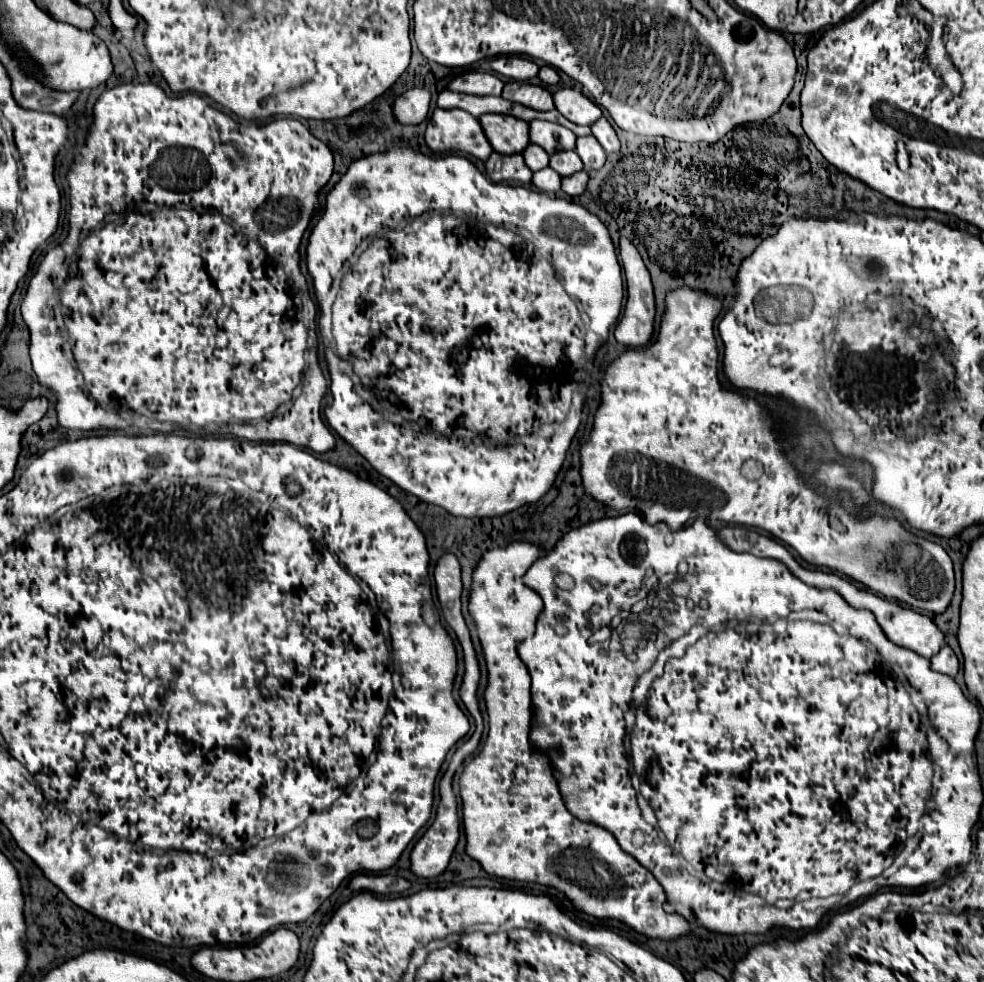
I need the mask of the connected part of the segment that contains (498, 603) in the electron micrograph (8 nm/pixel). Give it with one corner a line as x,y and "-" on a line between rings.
515,541
507,547
491,549
491,553
483,553
483,561
471,575
471,591
469,591
469,615
477,627
477,637
483,649
485,665
487,665
487,687
483,693
485,709
489,715
489,733
483,749
465,765
459,777
459,795
463,803
463,829
467,847
465,853
479,861
483,871
523,883
539,883
547,887
555,887
561,891
579,913
591,915
599,921
615,919
631,927
633,931
661,941
675,941
679,937
691,935
691,923
679,913
667,913
663,905
667,903
665,889
653,877
649,869
639,865
635,857
625,853
617,839
603,827
591,821
579,821
567,809
563,795
559,791
559,783
553,775
553,767
549,755
533,749
529,741
531,721
533,721
533,703
531,703
531,677
527,675
527,667
523,665
517,645
535,633
535,623
539,613
543,611
541,597
523,585
523,575
533,561
543,557
545,551
529,541

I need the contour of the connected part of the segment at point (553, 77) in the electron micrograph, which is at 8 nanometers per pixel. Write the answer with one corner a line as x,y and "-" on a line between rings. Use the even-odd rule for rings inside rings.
543,65
543,67
539,69
539,79
541,79
543,83
547,83
547,85
557,85
557,83
559,83
559,73
557,73
553,67

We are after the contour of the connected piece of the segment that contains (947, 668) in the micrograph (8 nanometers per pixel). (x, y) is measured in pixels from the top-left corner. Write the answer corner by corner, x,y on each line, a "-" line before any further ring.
949,645
941,647
941,651
935,657
931,657
931,669
939,671
943,675
949,675
949,677
957,675
957,671
959,671
959,659
955,657
955,653
951,651

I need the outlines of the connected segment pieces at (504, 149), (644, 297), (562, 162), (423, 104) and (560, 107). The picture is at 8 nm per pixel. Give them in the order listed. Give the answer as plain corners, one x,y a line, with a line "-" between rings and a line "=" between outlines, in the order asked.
487,113
479,117
479,123
485,131
487,141
497,153
513,155
521,153
529,145
529,123
523,119
515,119
511,115
=
621,237
619,239
619,253
621,253
621,265
625,271
625,281
627,281
627,303
625,303
625,311
623,317
619,319
613,335
615,339
625,345
625,347
641,347
645,345
651,335
653,335
653,321
655,321
655,301
653,301
653,283
651,283
651,275
639,255
639,251
635,249
635,245
=
561,151
561,153
555,153
549,161
549,167
553,171
557,171
561,177
569,177
577,171
583,169
583,163
579,159
579,155
575,151
=
409,89
393,101
393,115
403,125
419,125
429,113
431,93
427,89
=
559,89
553,95
555,109
577,125
593,125
601,117
597,103
587,99
579,89

